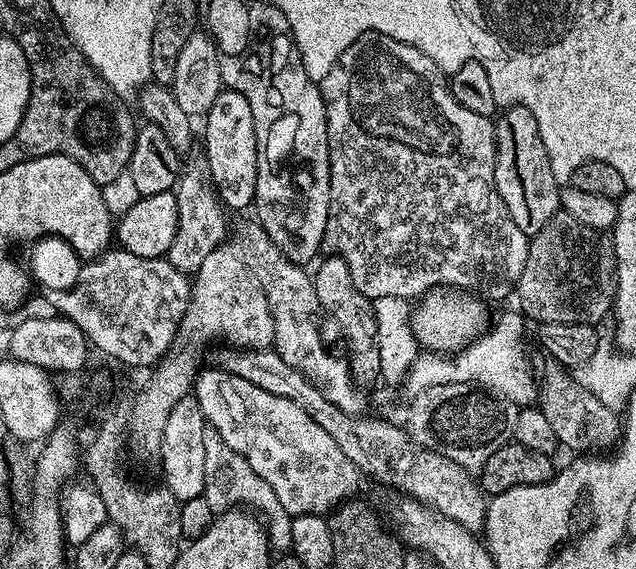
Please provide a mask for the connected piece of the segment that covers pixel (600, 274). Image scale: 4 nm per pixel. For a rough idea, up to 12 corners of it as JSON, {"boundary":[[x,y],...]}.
{"boundary":[[558,211],[516,280],[529,322],[599,326],[616,254]]}

